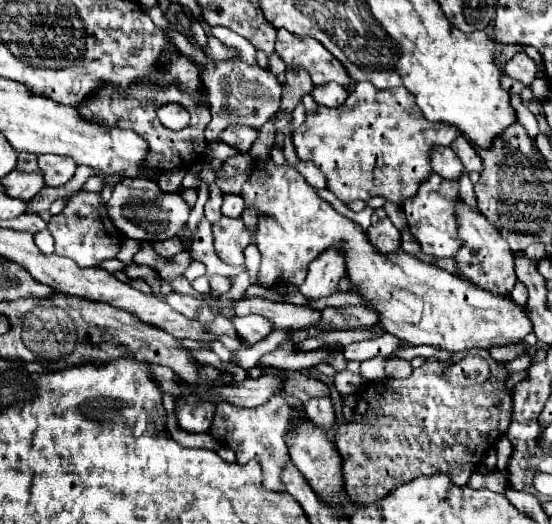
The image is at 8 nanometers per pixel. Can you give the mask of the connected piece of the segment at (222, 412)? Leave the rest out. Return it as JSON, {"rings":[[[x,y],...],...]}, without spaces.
{"rings":[[[270,396],[266,404],[256,406],[256,408],[238,408],[238,406],[222,402],[216,406],[216,416],[214,416],[210,434],[222,446],[232,448],[240,464],[246,464],[250,458],[254,458],[252,452],[260,452],[256,460],[262,464],[262,470],[264,470],[264,488],[274,490],[274,492],[284,492],[284,484],[280,482],[280,476],[286,462],[290,460],[284,434],[288,430],[286,426],[290,426],[292,416],[294,416],[294,408],[288,406],[282,396]]]}

